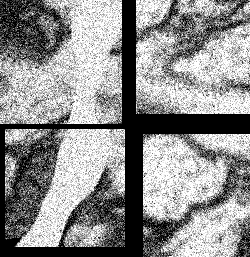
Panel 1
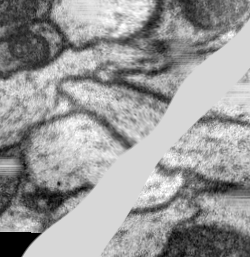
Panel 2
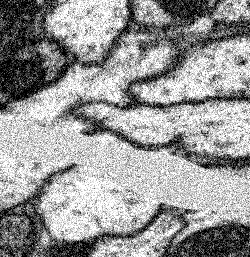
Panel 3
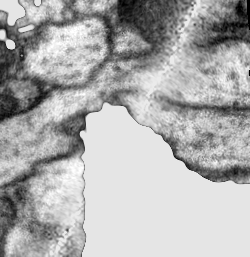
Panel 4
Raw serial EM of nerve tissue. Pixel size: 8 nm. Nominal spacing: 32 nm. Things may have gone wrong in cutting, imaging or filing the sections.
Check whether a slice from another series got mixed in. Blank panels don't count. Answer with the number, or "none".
none

